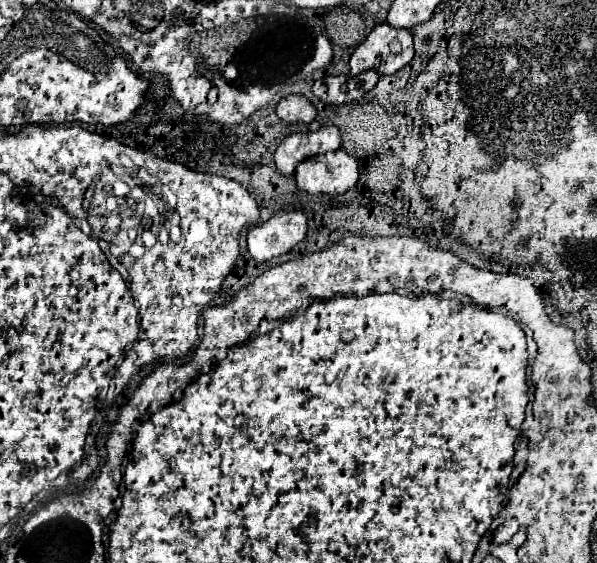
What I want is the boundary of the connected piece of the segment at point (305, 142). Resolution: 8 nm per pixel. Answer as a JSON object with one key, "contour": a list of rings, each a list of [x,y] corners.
{"contour":[[[322,126],[316,132],[296,132],[286,136],[276,152],[274,152],[274,160],[276,160],[276,168],[284,174],[284,176],[294,176],[294,168],[296,164],[300,164],[306,158],[314,158],[320,156],[328,150],[338,150],[340,146],[340,130],[336,126]]]}

